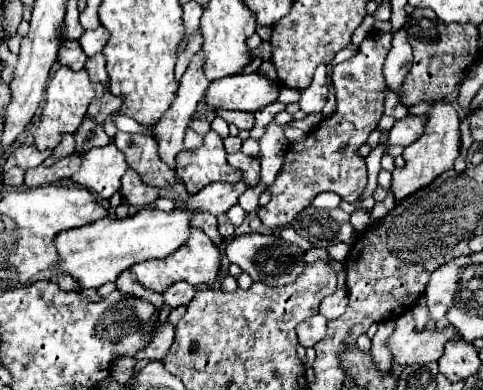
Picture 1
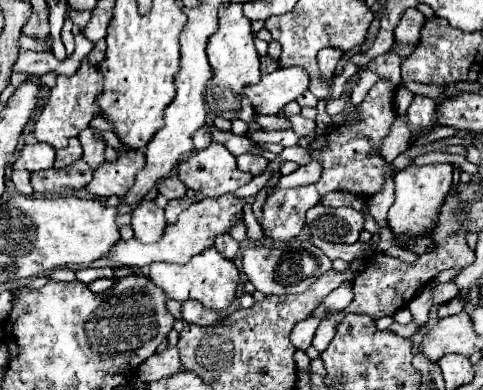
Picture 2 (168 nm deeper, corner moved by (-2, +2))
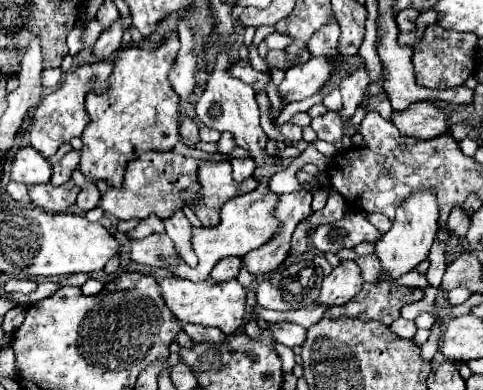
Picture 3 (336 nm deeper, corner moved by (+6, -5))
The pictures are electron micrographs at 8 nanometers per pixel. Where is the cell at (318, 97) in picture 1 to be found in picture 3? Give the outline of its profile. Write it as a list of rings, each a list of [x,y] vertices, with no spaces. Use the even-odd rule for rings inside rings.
[[[336,21],[326,23],[324,27],[320,27],[320,31],[316,31],[316,35],[312,35],[312,39],[308,41],[308,49],[312,55],[338,55],[336,45],[338,45],[338,37],[340,37],[340,27]]]

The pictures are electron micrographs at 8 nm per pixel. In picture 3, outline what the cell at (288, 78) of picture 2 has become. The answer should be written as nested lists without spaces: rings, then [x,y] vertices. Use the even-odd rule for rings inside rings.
[[[312,57],[304,65],[290,67],[286,71],[286,79],[278,87],[280,97],[284,101],[302,101],[318,93],[338,71],[340,59],[316,59]]]

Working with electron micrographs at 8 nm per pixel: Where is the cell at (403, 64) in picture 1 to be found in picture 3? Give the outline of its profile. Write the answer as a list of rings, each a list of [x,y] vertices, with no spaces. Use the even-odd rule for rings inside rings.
[[[408,7],[406,11],[400,11],[400,13],[396,15],[396,23],[398,23],[400,31],[402,31],[402,33],[412,31],[412,29],[414,29],[414,21],[416,21],[418,15],[420,15],[420,11],[416,11],[414,7]]]

